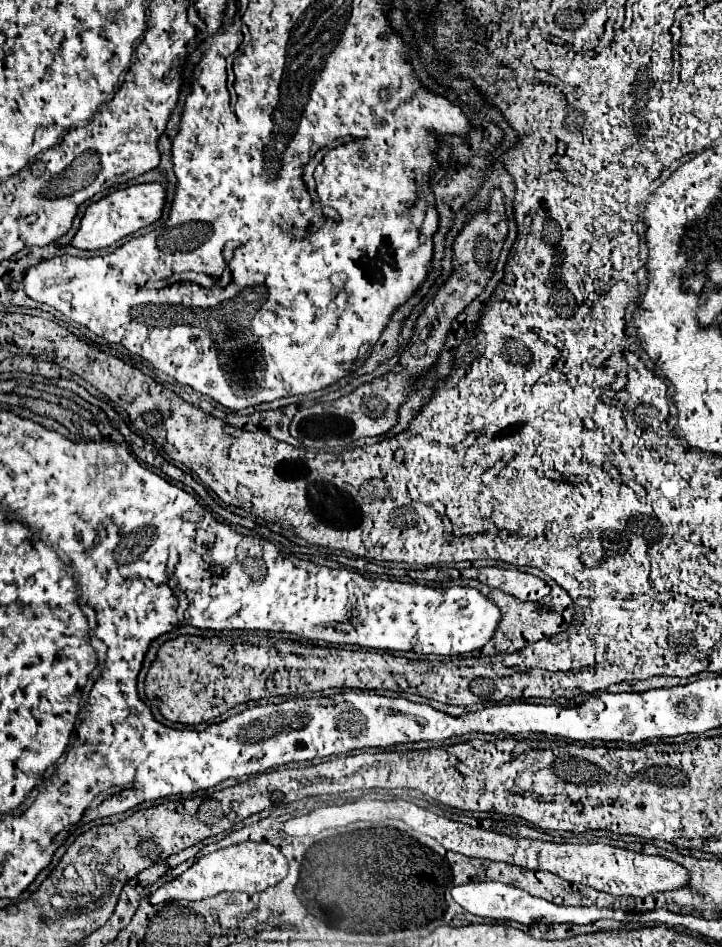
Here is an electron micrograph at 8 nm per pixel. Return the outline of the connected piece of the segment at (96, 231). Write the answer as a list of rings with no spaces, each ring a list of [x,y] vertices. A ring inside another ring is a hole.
[[[158,182],[136,184],[136,186],[122,188],[118,192],[112,192],[106,198],[98,200],[98,202],[94,202],[86,208],[80,230],[72,238],[72,246],[82,248],[82,250],[108,248],[110,244],[118,242],[120,238],[124,238],[128,234],[134,234],[140,228],[146,228],[146,226],[154,224],[156,220],[160,220],[164,204],[166,204],[166,190]]]

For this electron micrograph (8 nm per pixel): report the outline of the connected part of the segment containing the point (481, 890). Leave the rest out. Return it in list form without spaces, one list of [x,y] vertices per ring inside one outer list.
[[[470,882],[464,886],[458,886],[452,890],[454,900],[468,910],[470,914],[484,916],[484,918],[496,918],[496,920],[514,920],[520,924],[532,924],[532,922],[544,922],[544,924],[556,924],[556,922],[570,922],[570,924],[592,924],[596,920],[620,920],[620,922],[636,922],[636,916],[630,916],[628,912],[620,910],[608,910],[608,908],[582,908],[582,906],[558,906],[554,902],[546,902],[542,898],[536,898],[524,890],[518,890],[514,886],[502,884],[502,882]]]

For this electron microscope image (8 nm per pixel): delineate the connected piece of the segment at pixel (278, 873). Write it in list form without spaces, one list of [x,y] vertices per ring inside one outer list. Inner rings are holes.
[[[244,842],[230,848],[222,848],[218,852],[202,856],[196,864],[192,864],[182,876],[174,878],[172,882],[162,884],[152,896],[152,904],[168,902],[168,900],[204,900],[216,896],[220,892],[264,892],[266,888],[278,884],[288,874],[288,860],[286,856],[276,850],[272,844],[266,842]]]

